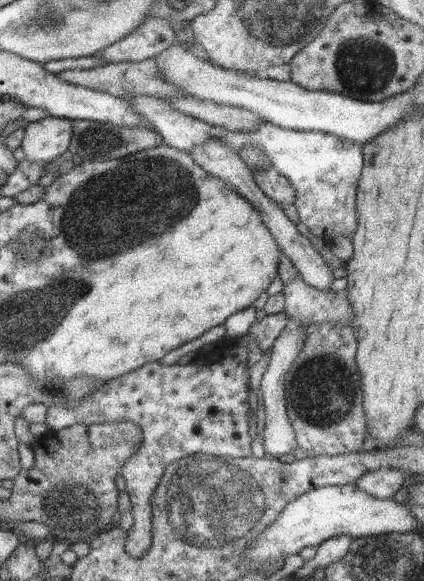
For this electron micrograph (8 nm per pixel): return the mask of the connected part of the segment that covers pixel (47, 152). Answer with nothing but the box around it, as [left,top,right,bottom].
[22,115,74,162]

